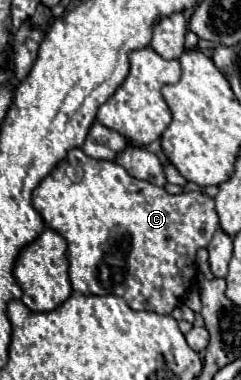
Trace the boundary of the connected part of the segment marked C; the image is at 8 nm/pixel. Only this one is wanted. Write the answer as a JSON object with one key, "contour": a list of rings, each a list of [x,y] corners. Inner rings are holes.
{"contour":[[[71,149],[65,157],[63,163],[59,163],[33,191],[33,207],[41,213],[45,225],[53,231],[57,231],[65,241],[67,241],[67,261],[69,261],[69,279],[71,279],[71,287],[73,291],[79,291],[85,295],[85,291],[89,291],[91,295],[119,295],[125,299],[125,303],[133,309],[133,311],[155,311],[161,315],[169,315],[177,305],[181,305],[189,293],[189,287],[193,283],[193,277],[197,273],[195,267],[195,253],[199,247],[207,247],[207,243],[211,241],[213,233],[219,229],[219,217],[215,213],[215,203],[209,195],[201,193],[201,191],[189,191],[189,193],[181,193],[181,195],[169,195],[165,189],[149,183],[149,181],[141,181],[131,177],[121,165],[113,163],[113,161],[101,161],[101,159],[91,159],[87,157],[81,149]],[[65,165],[79,165],[83,167],[83,179],[81,181],[71,181],[65,175]]]}

